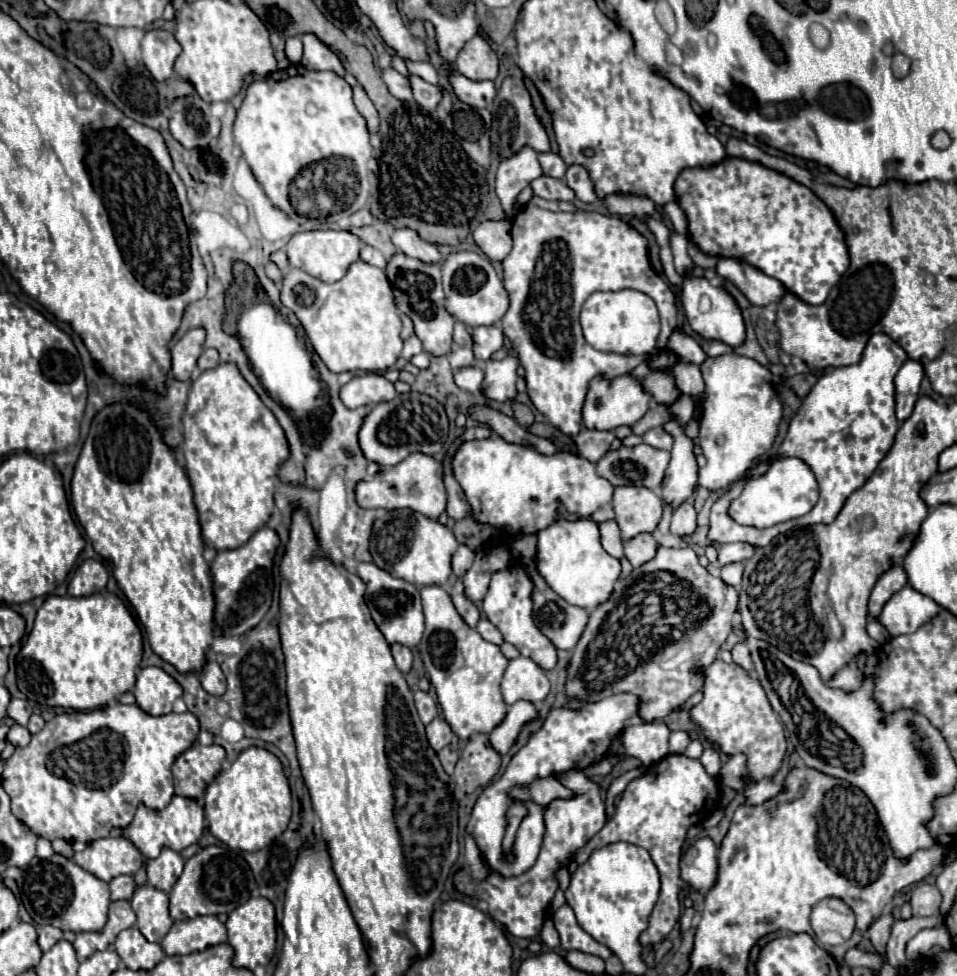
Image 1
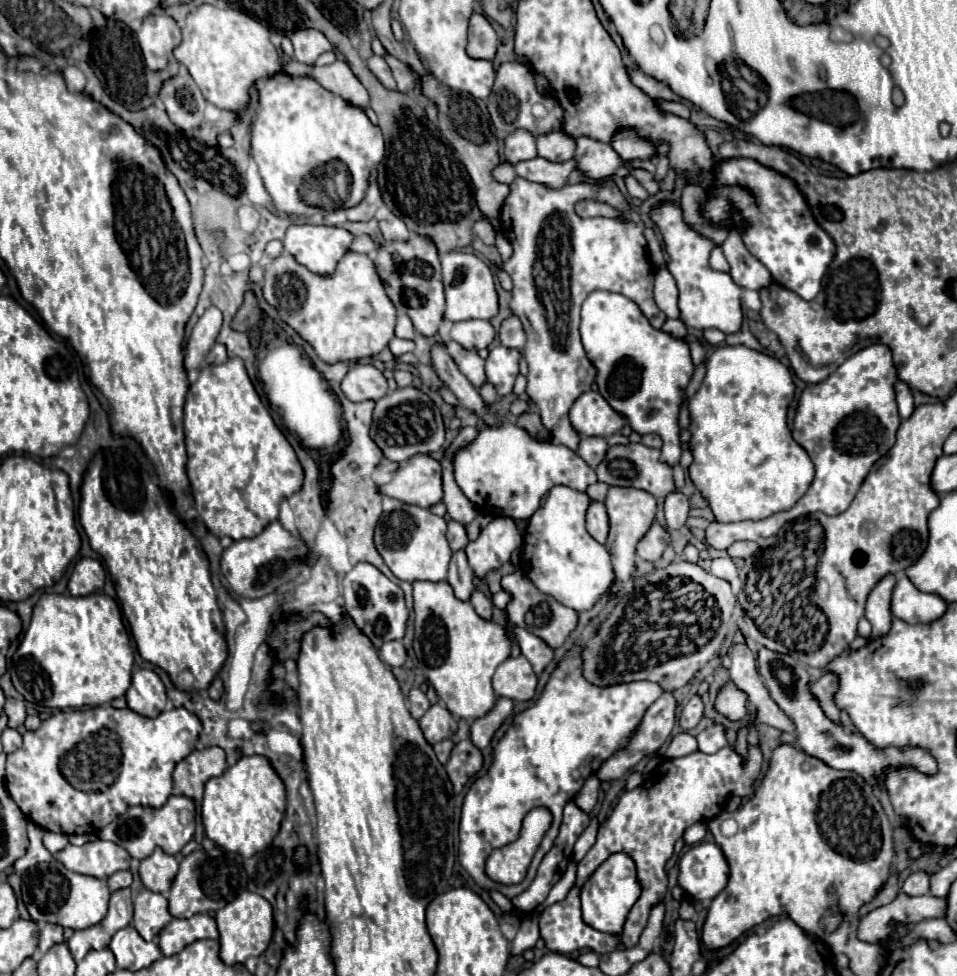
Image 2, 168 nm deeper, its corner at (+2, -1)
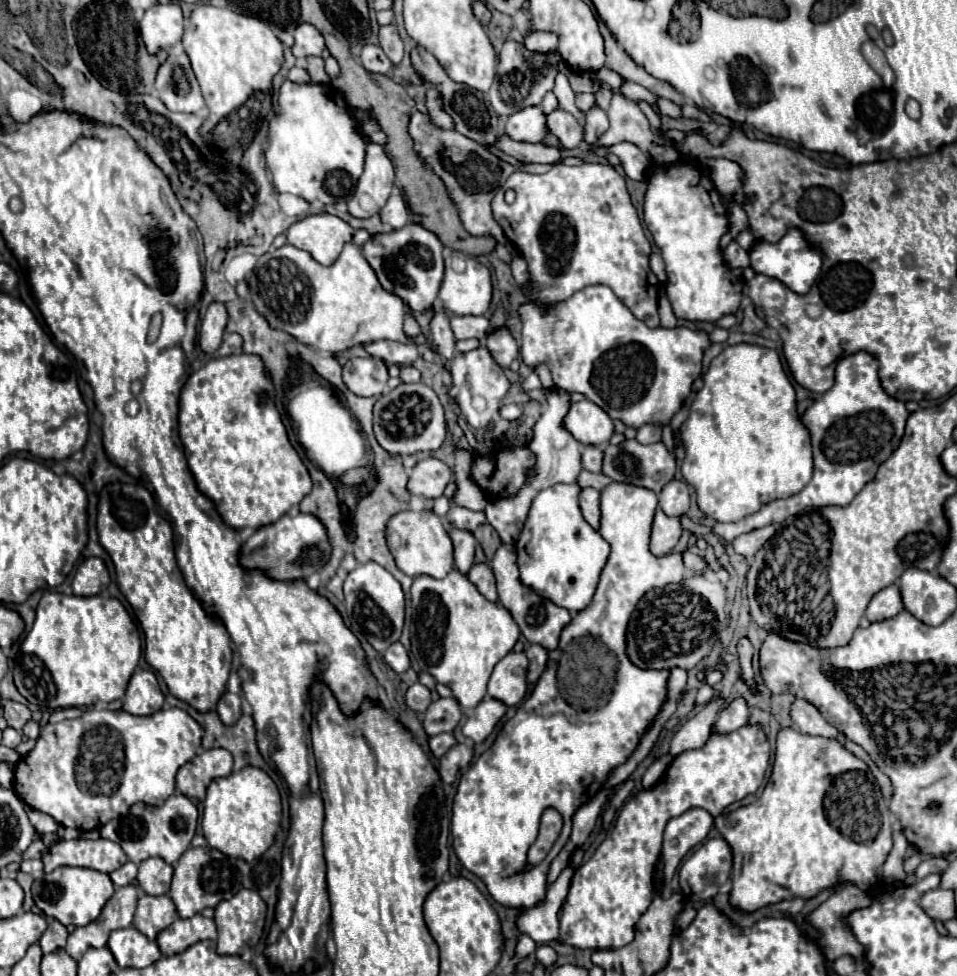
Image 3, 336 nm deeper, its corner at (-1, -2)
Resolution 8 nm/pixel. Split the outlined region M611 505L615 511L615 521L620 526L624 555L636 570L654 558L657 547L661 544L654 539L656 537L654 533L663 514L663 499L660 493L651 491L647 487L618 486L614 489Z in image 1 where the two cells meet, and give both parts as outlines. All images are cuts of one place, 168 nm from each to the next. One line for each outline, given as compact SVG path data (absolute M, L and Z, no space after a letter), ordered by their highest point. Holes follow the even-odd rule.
M618 486L611 501L623 542L639 533L656 533L663 514L660 493L641 486Z
M639 533L623 542L624 555L635 570L644 563L648 563L656 555L657 547L661 543L656 542L655 537L656 535L651 533Z

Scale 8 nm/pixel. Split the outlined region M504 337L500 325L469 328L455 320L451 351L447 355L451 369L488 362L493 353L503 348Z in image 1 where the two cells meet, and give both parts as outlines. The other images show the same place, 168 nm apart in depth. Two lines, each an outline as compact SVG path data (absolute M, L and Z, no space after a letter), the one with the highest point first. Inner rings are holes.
M455 320L451 351L447 355L451 369L461 369L477 364L473 355L471 328L462 321Z
M500 325L471 328L473 355L477 364L483 365L491 359L491 355L503 348L504 337Z

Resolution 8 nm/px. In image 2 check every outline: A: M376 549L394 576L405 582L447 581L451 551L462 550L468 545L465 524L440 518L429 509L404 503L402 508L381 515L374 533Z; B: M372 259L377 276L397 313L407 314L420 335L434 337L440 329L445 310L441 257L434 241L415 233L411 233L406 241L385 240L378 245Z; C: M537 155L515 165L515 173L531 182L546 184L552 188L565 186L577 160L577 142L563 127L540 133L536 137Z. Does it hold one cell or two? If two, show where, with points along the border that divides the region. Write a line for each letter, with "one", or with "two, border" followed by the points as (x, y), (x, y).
A: two, border (447, 522), (445, 536), (451, 550)
B: one
C: two, border (537, 155), (550, 160), (564, 160), (572, 156), (574, 157)

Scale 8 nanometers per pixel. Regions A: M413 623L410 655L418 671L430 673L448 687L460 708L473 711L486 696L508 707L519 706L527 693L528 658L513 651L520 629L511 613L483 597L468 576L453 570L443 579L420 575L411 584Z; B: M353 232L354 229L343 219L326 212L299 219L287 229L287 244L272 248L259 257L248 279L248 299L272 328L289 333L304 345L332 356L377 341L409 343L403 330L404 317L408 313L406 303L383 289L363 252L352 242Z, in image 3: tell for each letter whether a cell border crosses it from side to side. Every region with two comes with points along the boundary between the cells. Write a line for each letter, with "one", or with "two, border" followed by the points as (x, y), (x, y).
A: two, border (512, 651), (491, 670), (486, 687), (488, 695)
B: two, border (352, 242), (348, 242), (342, 248), (330, 265), (321, 264), (306, 250), (287, 244)

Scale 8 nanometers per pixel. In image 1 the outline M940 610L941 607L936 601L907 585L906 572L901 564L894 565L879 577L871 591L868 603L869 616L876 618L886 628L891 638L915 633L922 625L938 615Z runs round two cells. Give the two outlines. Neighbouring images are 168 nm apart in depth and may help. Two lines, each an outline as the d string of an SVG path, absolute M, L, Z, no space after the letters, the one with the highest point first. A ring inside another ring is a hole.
M901 564L894 565L888 571L879 577L877 583L874 584L874 588L871 591L868 613L871 618L876 618L882 612L885 603L897 593L901 591L907 584L906 572Z
M907 585L885 603L877 620L891 638L915 633L941 610L940 605Z

